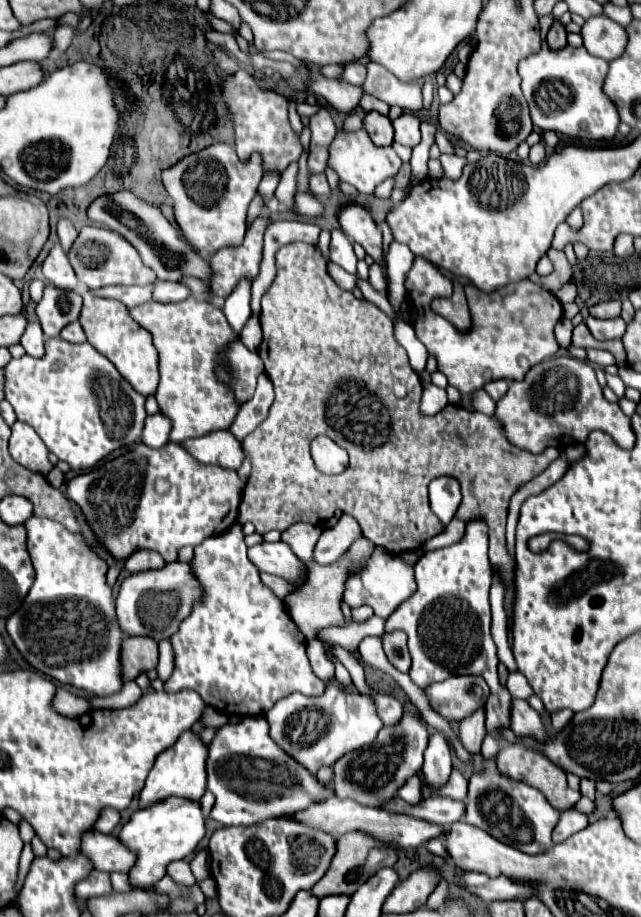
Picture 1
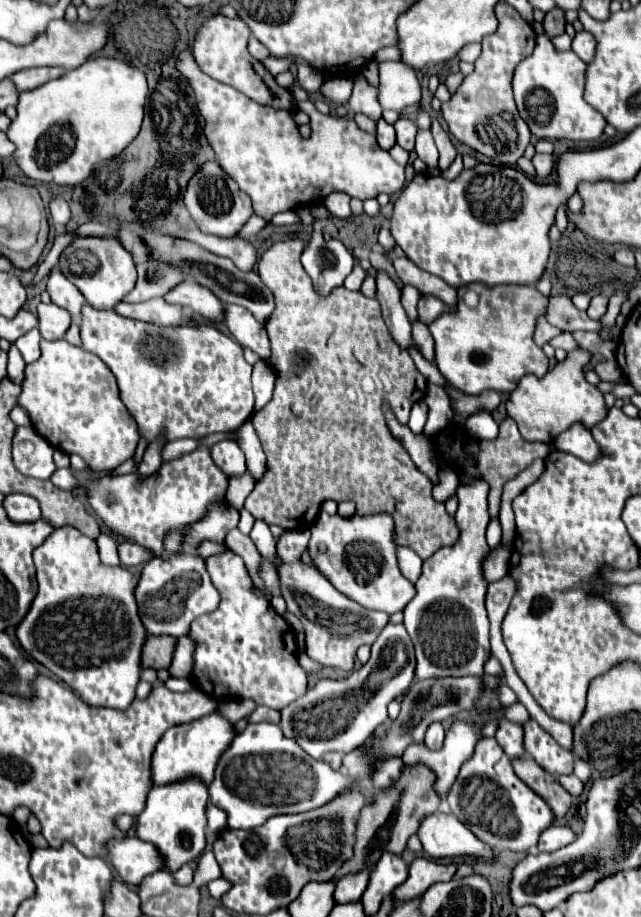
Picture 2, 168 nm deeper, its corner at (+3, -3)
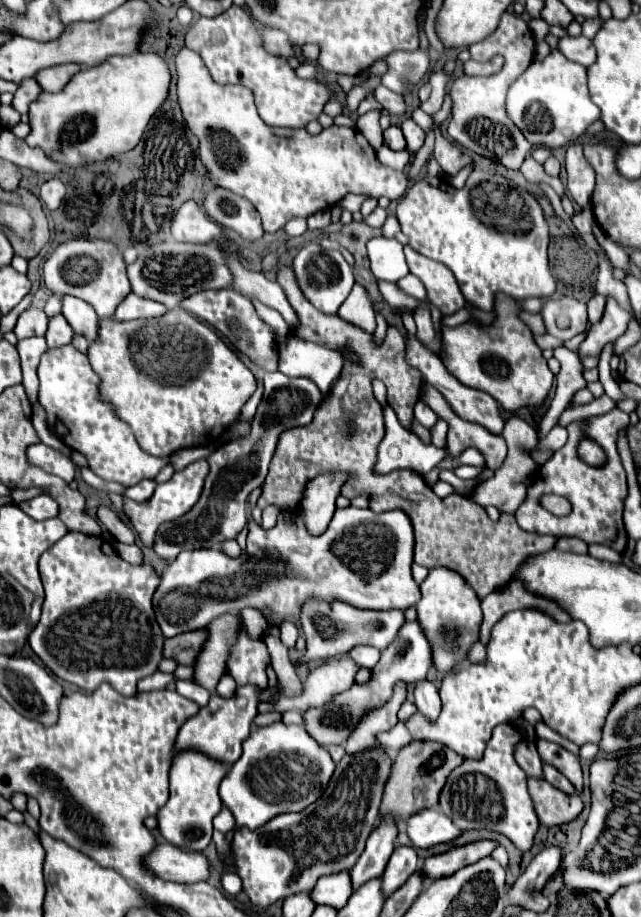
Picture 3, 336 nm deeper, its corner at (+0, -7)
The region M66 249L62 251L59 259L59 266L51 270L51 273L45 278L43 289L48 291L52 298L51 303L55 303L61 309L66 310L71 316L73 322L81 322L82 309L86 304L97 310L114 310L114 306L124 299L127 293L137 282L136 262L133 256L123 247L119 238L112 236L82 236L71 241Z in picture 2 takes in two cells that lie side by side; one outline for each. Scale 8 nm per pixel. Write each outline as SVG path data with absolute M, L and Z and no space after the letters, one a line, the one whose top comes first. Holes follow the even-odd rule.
M82 236L71 242L60 255L59 272L68 281L71 281L75 288L78 288L79 293L82 293L87 304L90 304L91 307L97 310L114 310L114 306L120 303L127 293L130 293L137 282L136 262L133 260L133 256L123 247L118 237Z
M59 266L51 270L51 273L45 278L43 289L48 291L52 298L51 303L55 303L61 309L66 310L71 316L73 322L81 322L82 309L86 306L86 298L79 293L71 281L59 272Z

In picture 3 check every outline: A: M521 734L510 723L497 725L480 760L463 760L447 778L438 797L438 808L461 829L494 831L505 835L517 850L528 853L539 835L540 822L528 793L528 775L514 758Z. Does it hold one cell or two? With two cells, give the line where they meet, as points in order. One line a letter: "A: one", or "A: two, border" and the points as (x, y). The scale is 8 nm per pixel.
A: one

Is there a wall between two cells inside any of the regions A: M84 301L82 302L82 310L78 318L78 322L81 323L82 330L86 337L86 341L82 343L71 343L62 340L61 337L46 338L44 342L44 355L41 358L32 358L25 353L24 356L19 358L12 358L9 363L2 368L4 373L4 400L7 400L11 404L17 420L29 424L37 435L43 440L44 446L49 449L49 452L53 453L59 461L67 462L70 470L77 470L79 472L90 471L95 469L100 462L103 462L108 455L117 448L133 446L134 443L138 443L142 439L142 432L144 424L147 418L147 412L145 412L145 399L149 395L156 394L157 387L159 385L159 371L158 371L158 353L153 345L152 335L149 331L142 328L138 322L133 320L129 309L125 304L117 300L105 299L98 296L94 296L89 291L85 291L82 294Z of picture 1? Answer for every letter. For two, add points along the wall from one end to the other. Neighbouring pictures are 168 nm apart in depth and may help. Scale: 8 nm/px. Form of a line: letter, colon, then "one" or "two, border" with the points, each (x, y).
A: two, border (86, 341), (102, 353), (134, 389), (146, 396)

